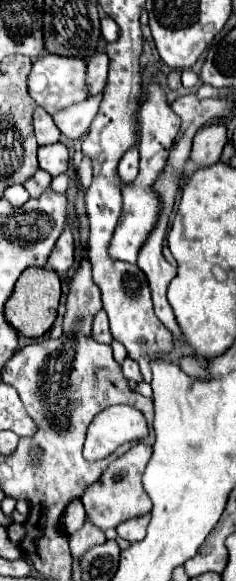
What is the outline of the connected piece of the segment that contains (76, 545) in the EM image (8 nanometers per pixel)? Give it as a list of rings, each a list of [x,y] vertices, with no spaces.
[[[85,522],[85,526],[83,526],[79,532],[75,532],[75,534],[69,536],[71,554],[73,554],[73,558],[77,558],[77,560],[83,558],[93,546],[103,544],[103,542],[105,542],[105,534],[99,532],[99,528],[95,528],[91,522]]]

